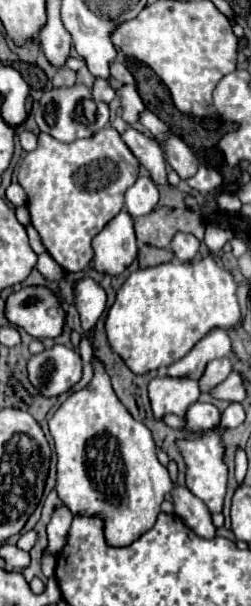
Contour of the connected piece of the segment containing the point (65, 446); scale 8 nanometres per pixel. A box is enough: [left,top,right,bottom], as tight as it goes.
[49,359,215,547]

